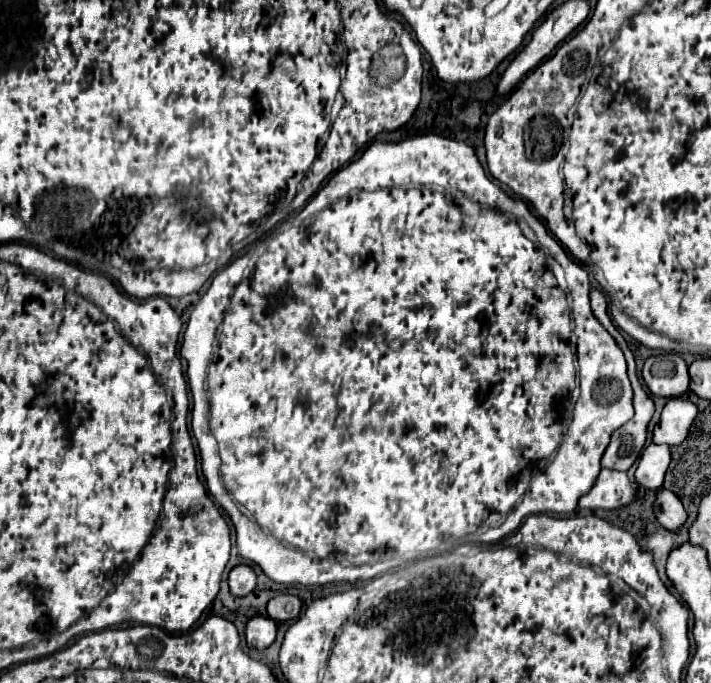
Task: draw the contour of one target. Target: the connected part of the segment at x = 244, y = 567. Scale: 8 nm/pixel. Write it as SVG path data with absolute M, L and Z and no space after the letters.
M238 564L230 570L228 584L230 584L230 592L234 596L246 596L256 586L256 574L248 564Z

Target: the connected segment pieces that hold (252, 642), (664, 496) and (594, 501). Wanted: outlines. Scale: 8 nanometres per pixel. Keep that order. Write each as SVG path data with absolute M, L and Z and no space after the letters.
M252 616L246 624L246 644L254 650L268 648L276 638L276 622L266 616Z
M666 488L656 490L656 500L652 504L652 510L656 514L656 520L668 530L678 530L686 520L682 502L676 498L676 494L672 494Z
M602 468L594 486L578 500L578 508L588 510L614 510L628 504L634 498L634 488L628 482L626 472Z

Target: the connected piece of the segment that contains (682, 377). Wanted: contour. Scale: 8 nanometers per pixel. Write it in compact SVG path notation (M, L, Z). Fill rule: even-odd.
M658 354L644 362L642 378L656 396L674 398L688 390L688 364L678 354Z

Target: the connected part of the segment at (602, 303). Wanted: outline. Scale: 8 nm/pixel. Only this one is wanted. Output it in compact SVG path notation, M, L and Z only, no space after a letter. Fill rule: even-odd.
M598 290L590 292L590 306L592 306L592 312L598 318L598 322L612 334L612 338L622 338L622 334L618 332L618 328L612 324L610 316L608 316L608 304L606 304L606 298L602 296L602 292L598 292Z

